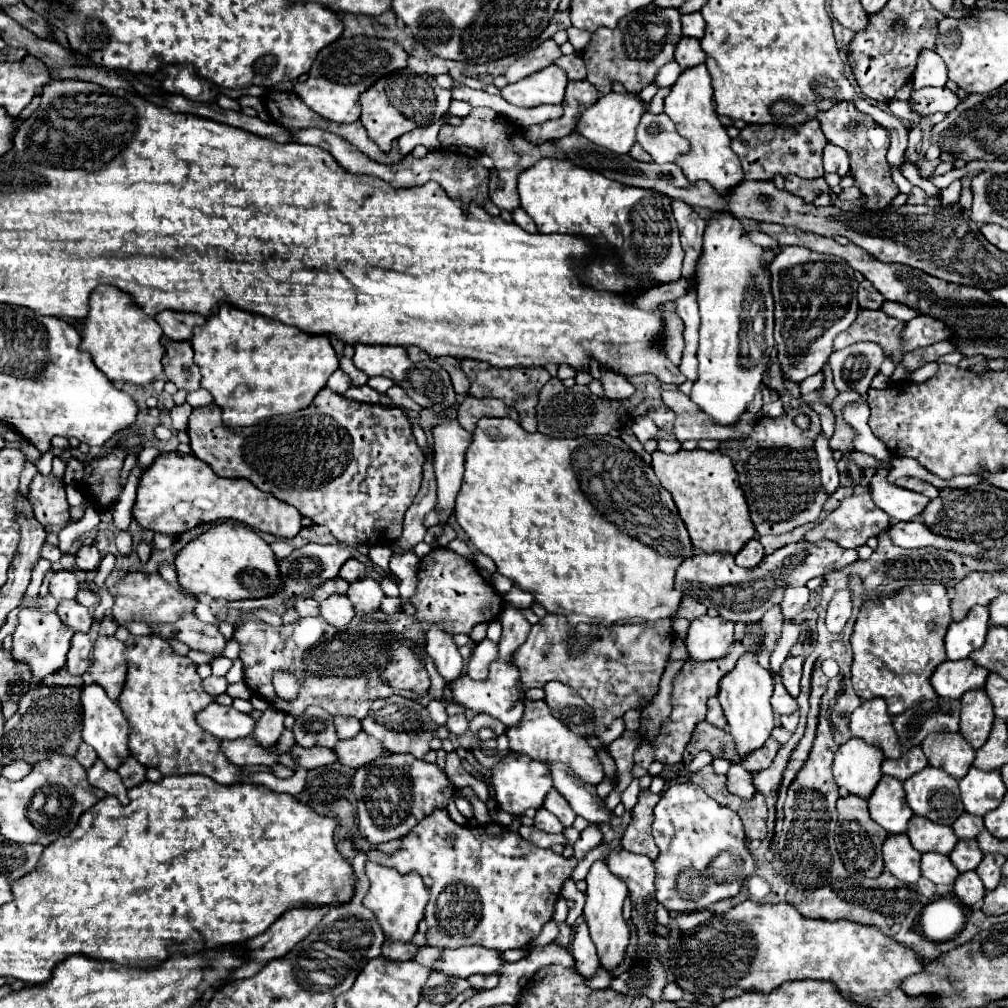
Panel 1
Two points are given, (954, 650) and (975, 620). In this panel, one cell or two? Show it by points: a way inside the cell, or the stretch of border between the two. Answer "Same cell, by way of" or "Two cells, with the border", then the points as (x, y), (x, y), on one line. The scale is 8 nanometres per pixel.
Same cell, by way of (964, 637)

